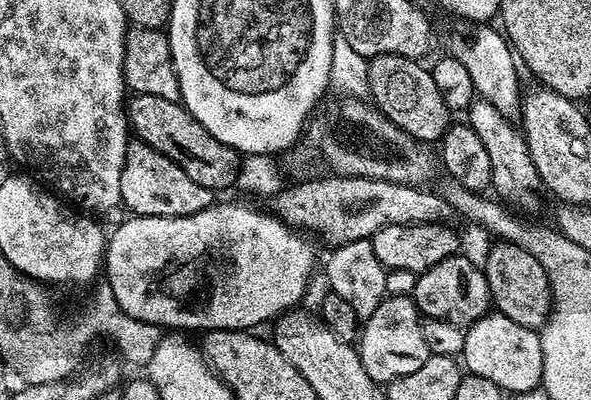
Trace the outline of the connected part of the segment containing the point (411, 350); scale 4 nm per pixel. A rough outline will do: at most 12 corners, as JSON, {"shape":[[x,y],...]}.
{"shape":[[411,296],[363,318],[362,367],[387,383],[430,355]]}

